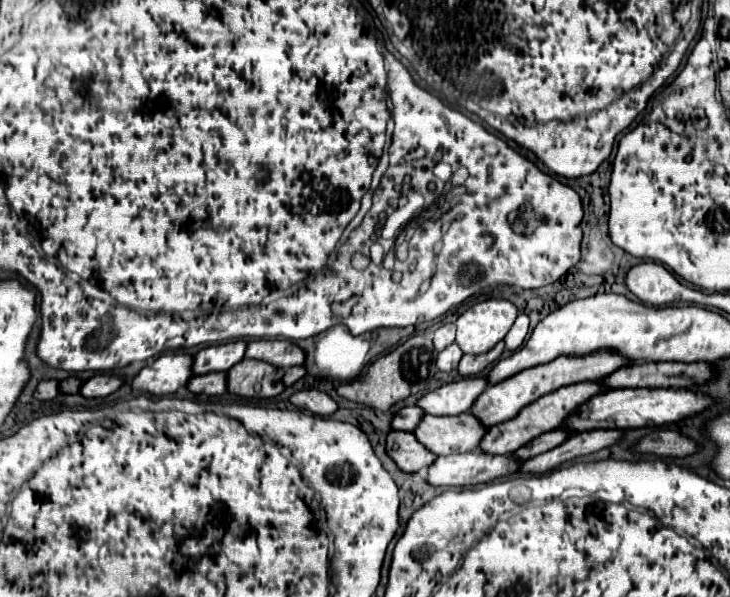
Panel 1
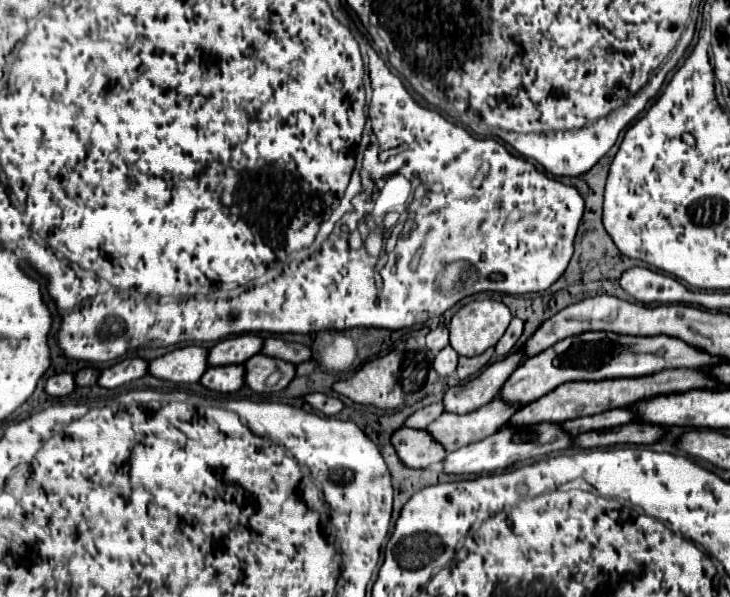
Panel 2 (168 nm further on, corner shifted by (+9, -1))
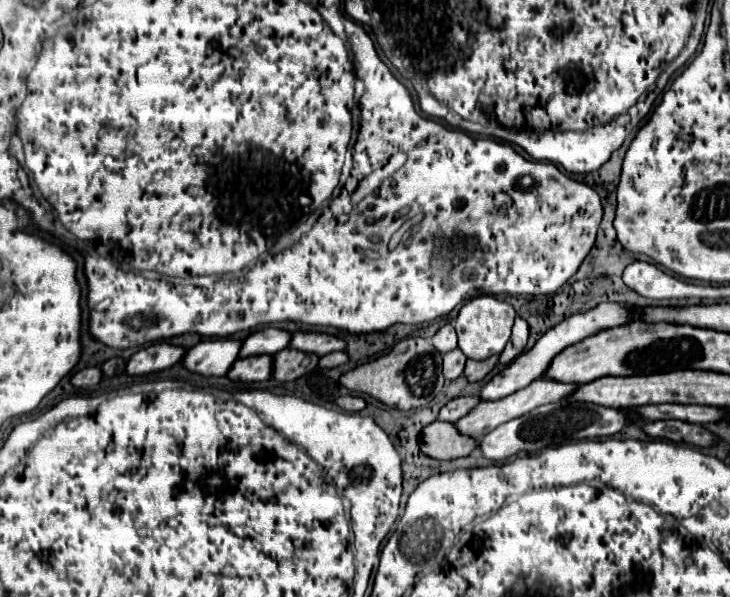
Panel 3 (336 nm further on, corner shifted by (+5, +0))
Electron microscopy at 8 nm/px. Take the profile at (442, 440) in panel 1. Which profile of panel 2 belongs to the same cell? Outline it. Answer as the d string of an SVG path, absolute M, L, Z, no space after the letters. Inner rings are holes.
M494 398L470 414L460 416L444 412L426 428L426 432L440 442L446 452L454 452L456 448L480 442L498 432L516 410L518 408L508 406L500 398Z

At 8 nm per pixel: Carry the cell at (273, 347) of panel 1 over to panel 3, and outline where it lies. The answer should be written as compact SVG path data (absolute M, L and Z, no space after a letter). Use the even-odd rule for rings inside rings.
M296 331L290 347L306 351L306 353L316 353L316 355L326 355L332 351L340 351L346 349L346 341L334 335L326 335L326 333L314 333L314 331Z

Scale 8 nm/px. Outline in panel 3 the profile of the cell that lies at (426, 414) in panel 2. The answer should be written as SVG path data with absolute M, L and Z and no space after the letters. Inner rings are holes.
M458 397L458 399L452 399L446 407L442 407L440 415L438 415L438 421L458 421L460 417L464 415L464 397Z

